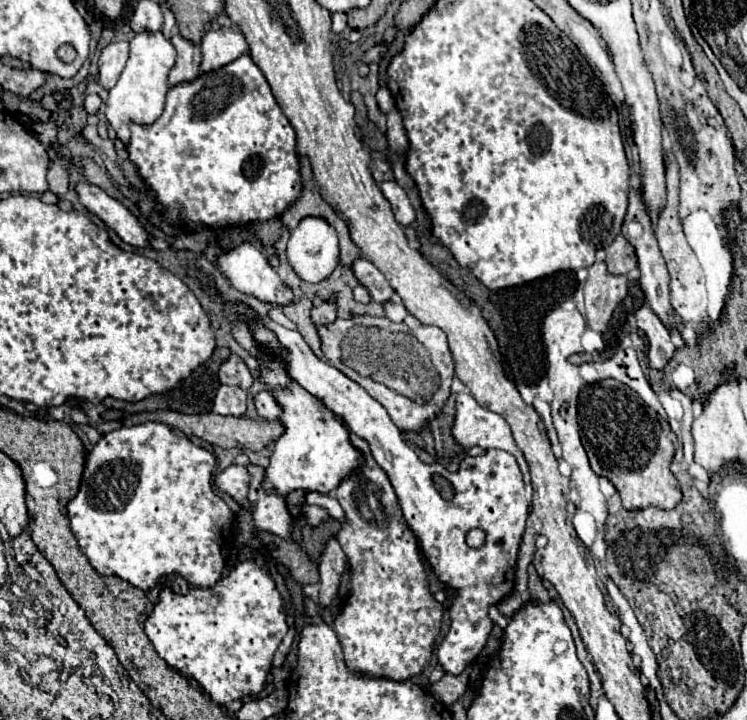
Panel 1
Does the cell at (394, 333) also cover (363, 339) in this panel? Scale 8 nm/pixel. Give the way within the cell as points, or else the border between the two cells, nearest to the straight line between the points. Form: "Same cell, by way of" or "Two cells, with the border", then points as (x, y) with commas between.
Same cell, by way of (380, 344)

